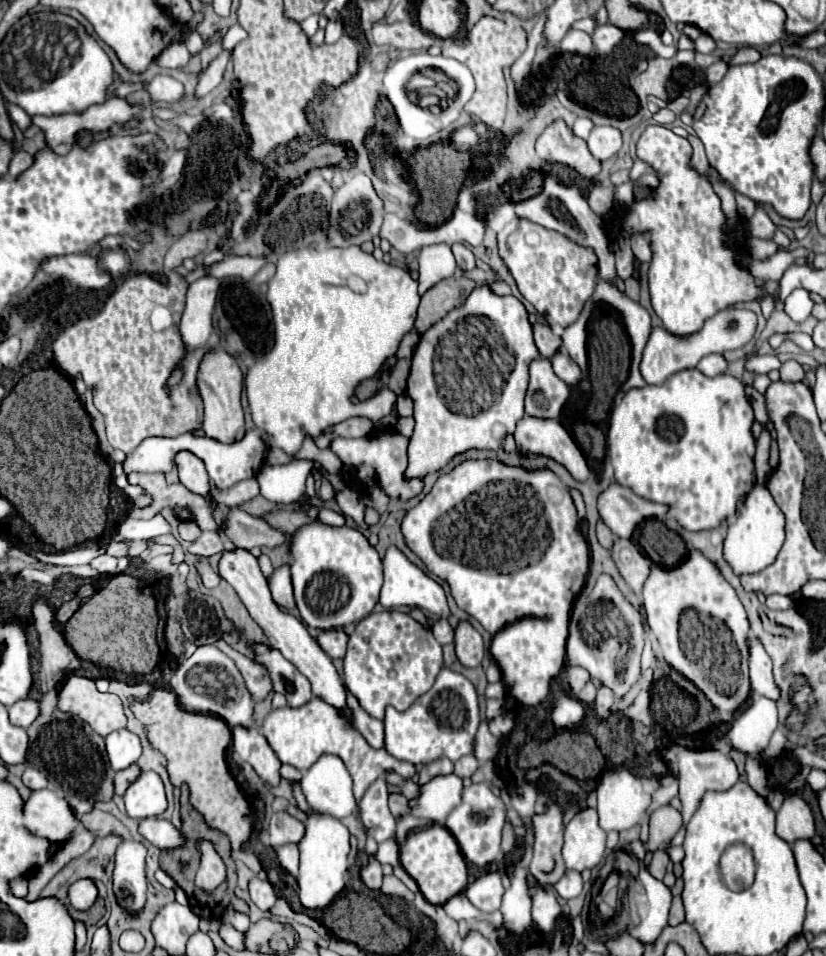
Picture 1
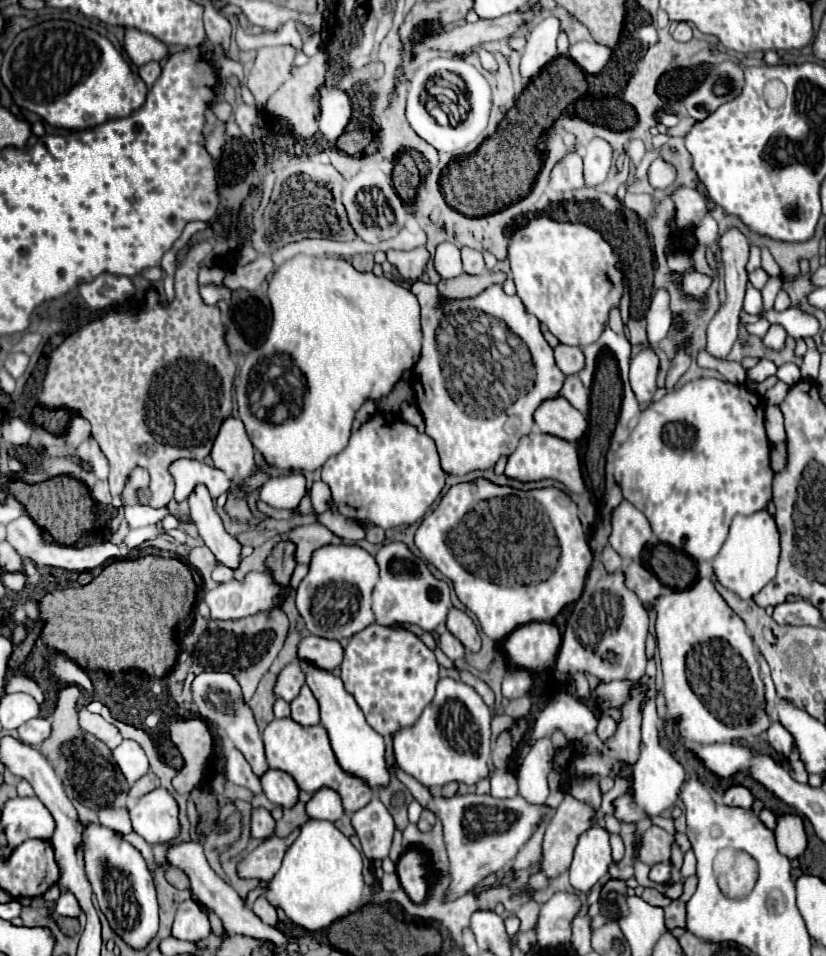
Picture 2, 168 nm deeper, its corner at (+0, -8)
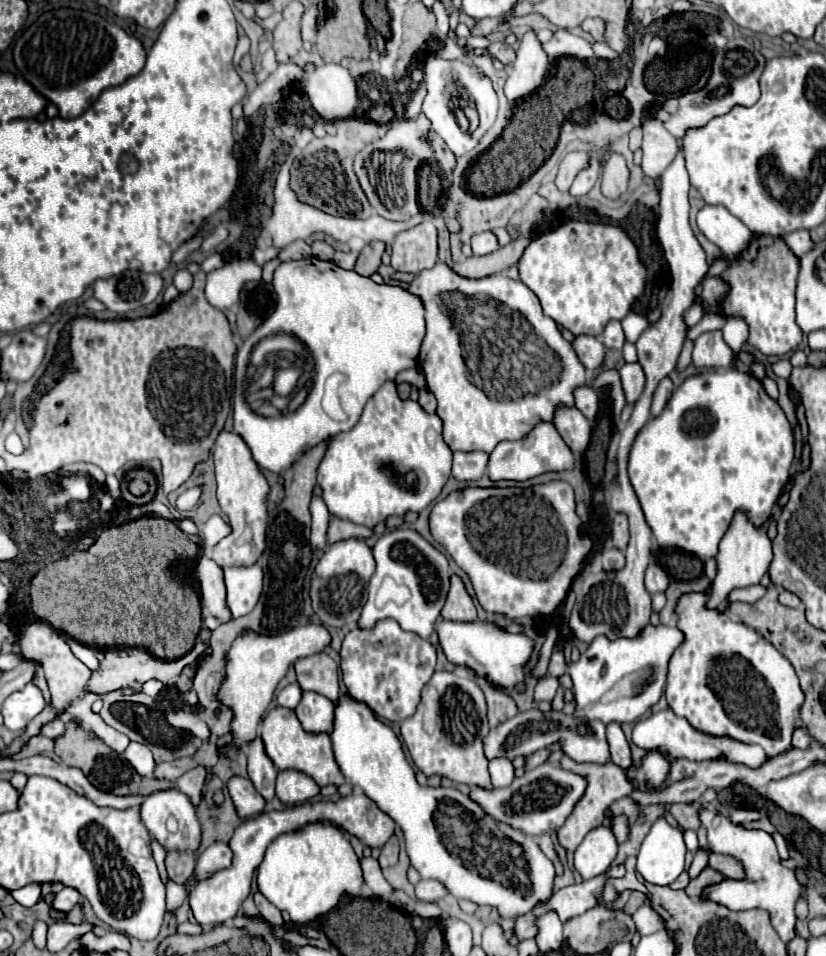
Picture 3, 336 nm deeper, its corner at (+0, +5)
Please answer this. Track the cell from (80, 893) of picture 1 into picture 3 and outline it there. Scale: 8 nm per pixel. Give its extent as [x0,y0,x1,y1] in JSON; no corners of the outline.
[52,887,80,913]

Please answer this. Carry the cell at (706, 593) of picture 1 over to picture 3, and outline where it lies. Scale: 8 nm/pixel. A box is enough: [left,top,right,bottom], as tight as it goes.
[664,593,804,759]

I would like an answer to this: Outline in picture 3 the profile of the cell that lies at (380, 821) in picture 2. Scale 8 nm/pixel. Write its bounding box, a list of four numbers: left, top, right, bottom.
[190,791,394,929]

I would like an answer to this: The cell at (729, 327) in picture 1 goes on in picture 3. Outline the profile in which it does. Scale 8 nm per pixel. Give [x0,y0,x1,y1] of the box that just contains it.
[620,363,646,403]

